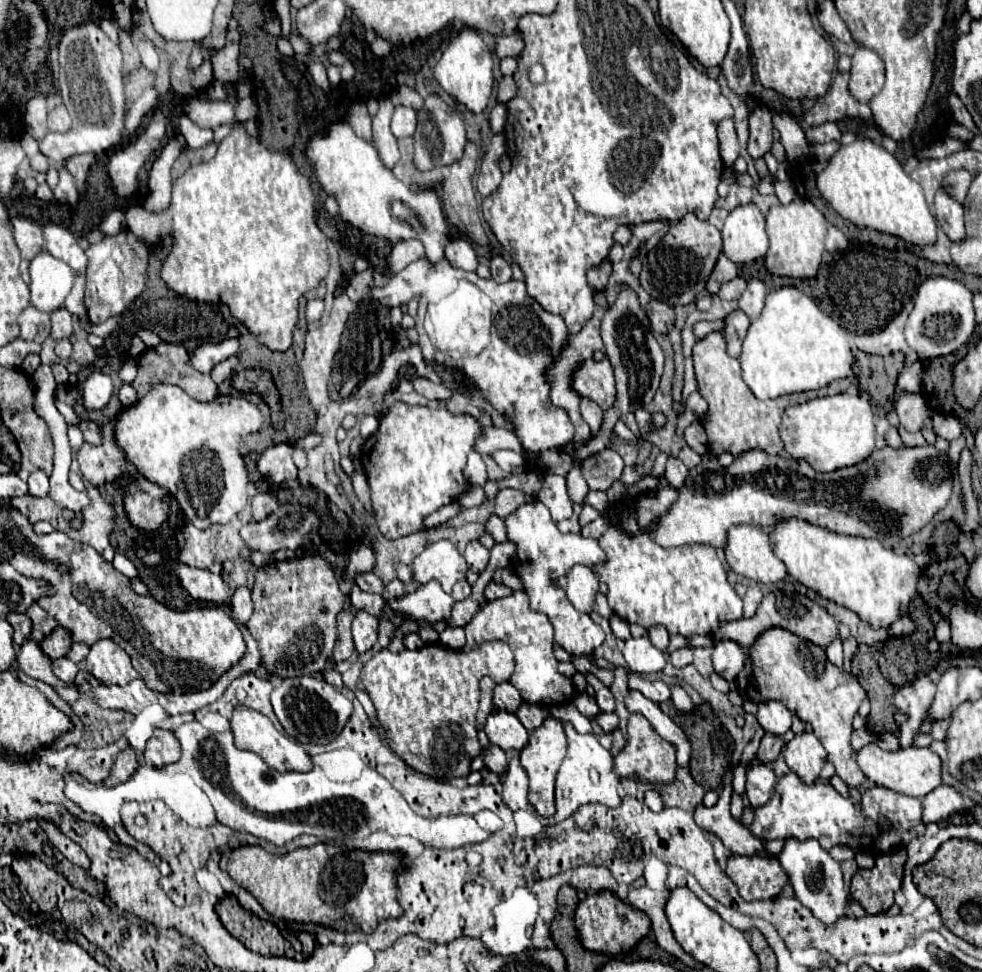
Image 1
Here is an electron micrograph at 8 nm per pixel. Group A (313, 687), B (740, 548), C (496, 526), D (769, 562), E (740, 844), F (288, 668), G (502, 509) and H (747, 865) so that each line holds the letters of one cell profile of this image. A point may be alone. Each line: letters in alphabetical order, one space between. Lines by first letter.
A
B D
C
E
F
G
H

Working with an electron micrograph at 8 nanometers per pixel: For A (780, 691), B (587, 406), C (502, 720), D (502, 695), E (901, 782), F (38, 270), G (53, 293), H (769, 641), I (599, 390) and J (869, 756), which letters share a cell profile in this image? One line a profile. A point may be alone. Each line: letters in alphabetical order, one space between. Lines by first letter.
A H
B
C
D
E J
F G
I

